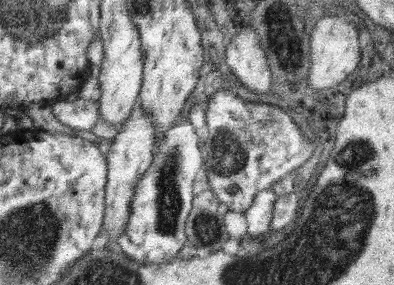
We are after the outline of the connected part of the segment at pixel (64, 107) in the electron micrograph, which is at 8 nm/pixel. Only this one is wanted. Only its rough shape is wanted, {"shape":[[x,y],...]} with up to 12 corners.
{"shape":[[78,97],[52,107],[53,118],[77,130],[92,131],[100,102]]}

